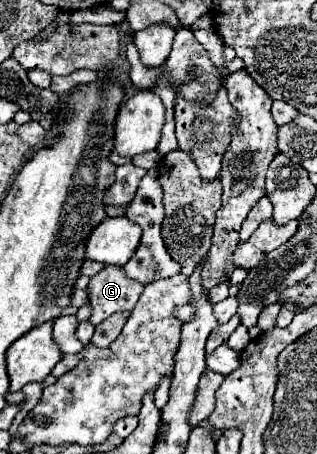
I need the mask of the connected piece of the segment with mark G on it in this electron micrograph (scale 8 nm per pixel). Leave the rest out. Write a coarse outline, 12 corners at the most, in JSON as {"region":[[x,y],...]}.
{"region":[[104,266],[88,282],[88,322],[130,312],[146,284]]}

